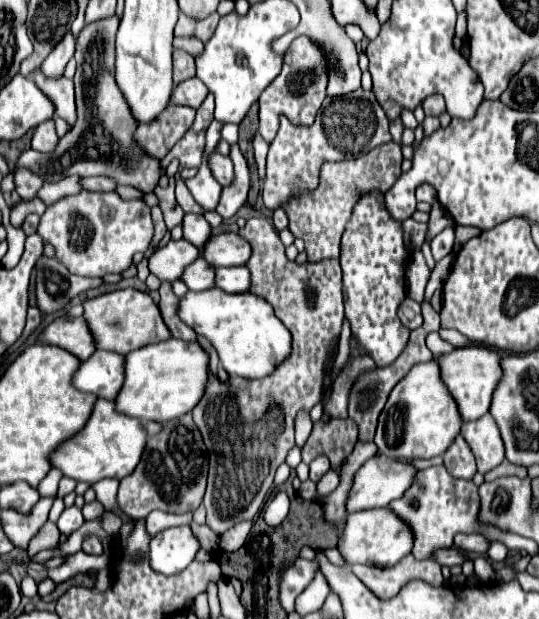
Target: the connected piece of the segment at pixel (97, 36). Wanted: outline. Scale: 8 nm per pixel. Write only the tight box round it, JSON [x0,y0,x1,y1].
[17,16,161,192]

